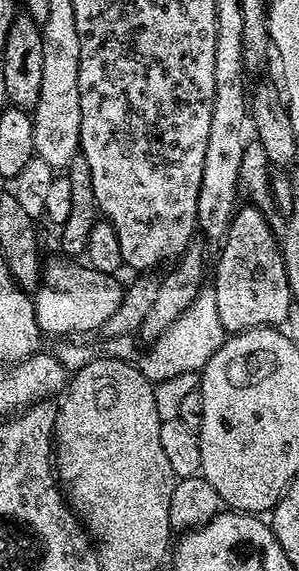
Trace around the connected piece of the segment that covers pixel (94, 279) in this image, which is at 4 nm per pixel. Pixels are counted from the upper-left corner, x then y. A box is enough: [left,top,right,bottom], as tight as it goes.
[33,255,127,335]

